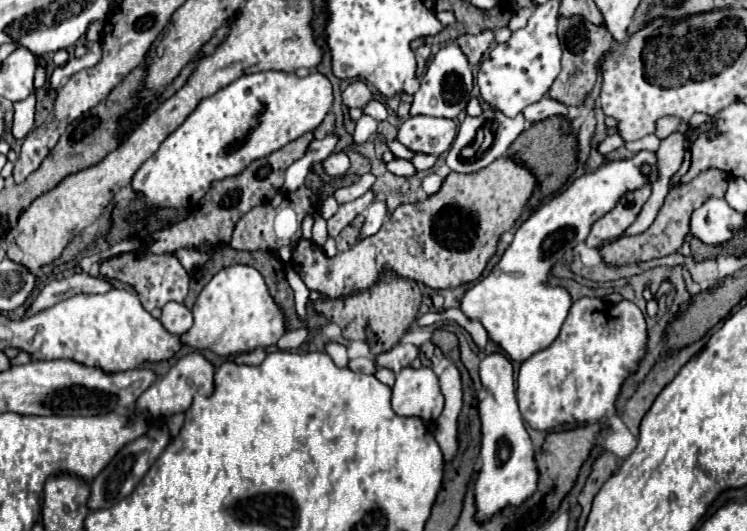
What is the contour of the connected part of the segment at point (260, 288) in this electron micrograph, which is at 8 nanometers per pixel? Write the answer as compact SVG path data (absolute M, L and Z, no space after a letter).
M230 265L218 271L198 295L192 313L194 325L182 335L182 341L194 349L212 349L218 355L236 355L272 347L286 331L282 311L268 295L262 275L250 265Z

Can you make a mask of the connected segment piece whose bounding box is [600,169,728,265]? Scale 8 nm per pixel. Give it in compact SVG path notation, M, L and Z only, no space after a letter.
M708 169L708 171L700 173L696 179L692 179L690 183L682 183L682 185L672 187L662 209L660 209L660 213L656 215L654 223L644 233L632 235L632 237L620 237L612 243L606 243L606 245L600 247L600 255L610 265L626 265L630 261L640 263L640 261L664 257L664 255L678 251L682 247L684 239L688 237L692 211L696 211L704 201L708 201L712 197L724 197L726 189L728 189L728 177L726 177L724 171L718 171L718 169Z

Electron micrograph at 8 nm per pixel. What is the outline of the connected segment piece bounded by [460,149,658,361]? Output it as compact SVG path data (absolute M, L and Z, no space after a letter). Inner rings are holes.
M642 149L632 157L610 159L596 171L574 179L566 191L542 205L520 225L512 245L504 251L494 271L466 291L460 309L470 319L482 321L490 339L514 361L526 361L540 349L546 349L558 337L572 305L566 289L546 285L548 271L562 259L564 249L574 249L578 243L586 241L592 225L604 217L604 213L612 211L624 193L642 189L646 183L652 185L656 177L658 157L654 151ZM642 165L650 165L650 173L642 173Z

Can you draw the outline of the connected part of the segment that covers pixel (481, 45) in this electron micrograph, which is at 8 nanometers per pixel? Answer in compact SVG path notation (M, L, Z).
M482 31L478 35L460 35L456 39L456 45L468 57L470 65L476 65L476 63L480 63L482 55L486 53L486 49L490 47L492 41L494 41L494 33L492 31Z

